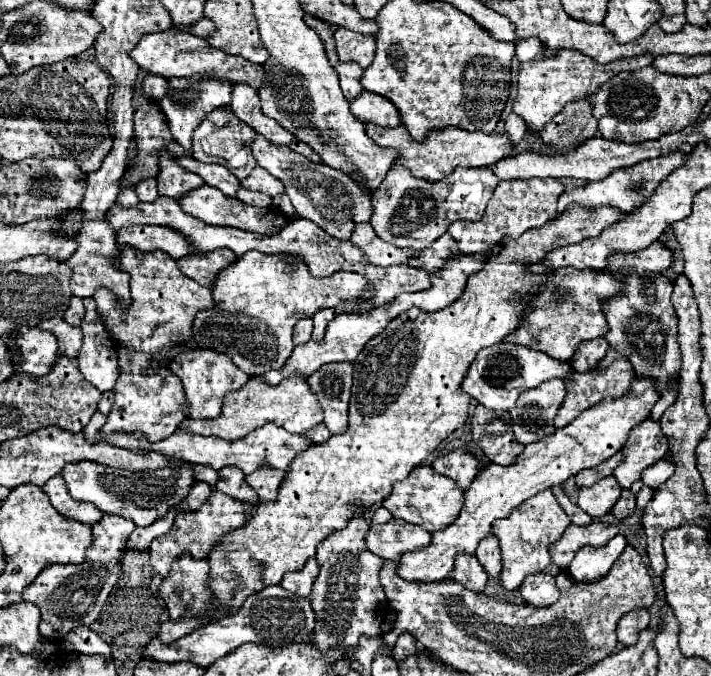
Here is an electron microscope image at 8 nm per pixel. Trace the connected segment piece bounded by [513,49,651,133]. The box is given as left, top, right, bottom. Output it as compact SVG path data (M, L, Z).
M559 49L553 57L547 57L543 61L521 63L521 67L519 67L519 95L513 103L513 113L523 117L523 121L527 123L527 127L531 131L539 133L567 103L595 93L603 83L607 83L611 79L611 75L615 75L619 71L637 71L647 65L651 65L651 55L613 61L611 65L599 65L599 63L591 61L591 57L587 57L579 51Z

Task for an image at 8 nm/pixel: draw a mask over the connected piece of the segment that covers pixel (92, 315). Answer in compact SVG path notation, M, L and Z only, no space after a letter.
M83 299L85 317L81 321L83 345L75 357L81 375L95 385L99 391L111 391L119 377L117 367L117 349L113 341L107 337L101 319L95 311L93 299Z

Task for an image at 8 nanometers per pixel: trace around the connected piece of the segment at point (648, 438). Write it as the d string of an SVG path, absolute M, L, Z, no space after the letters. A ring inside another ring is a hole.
M647 419L629 433L621 453L623 461L615 467L613 477L623 489L631 489L631 485L641 479L641 471L667 453L667 439L661 427Z

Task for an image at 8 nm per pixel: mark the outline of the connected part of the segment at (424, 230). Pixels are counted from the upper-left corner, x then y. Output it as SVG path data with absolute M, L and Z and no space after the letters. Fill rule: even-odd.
M395 165L381 181L379 189L371 195L373 215L369 223L375 233L387 243L425 249L437 237L441 237L453 221L479 221L497 183L499 179L495 173L491 173L489 167L459 167L455 181L423 181L417 179L409 169Z

